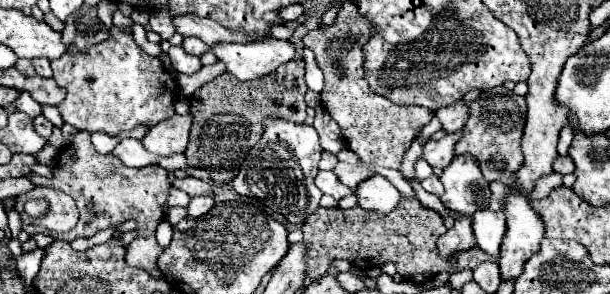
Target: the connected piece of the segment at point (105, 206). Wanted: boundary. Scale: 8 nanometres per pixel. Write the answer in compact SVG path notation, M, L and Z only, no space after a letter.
M78 132L76 140L68 148L60 150L56 158L54 178L42 178L36 174L28 174L28 178L32 178L34 184L38 186L58 188L70 194L80 210L80 220L70 232L66 234L48 232L54 240L72 242L76 238L92 238L100 230L124 224L128 220L136 220L136 240L127 247L125 260L132 268L142 268L148 270L148 274L152 272L154 276L162 276L158 268L158 256L162 254L162 248L158 246L154 232L156 226L164 220L162 208L166 204L168 190L172 186L168 180L168 172L164 168L160 168L158 164L144 168L124 166L114 156L98 154L90 142L88 132Z

